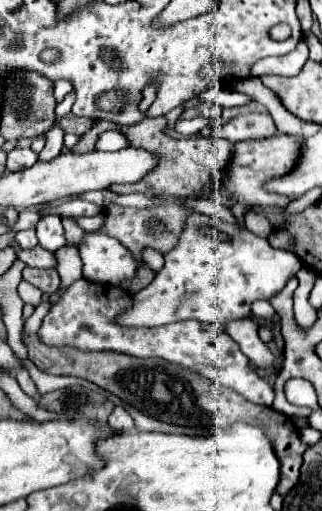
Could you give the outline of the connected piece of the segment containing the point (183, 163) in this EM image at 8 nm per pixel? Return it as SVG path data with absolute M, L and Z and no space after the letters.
M145 118L133 126L123 126L123 134L127 134L127 140L133 148L151 150L151 154L159 154L159 166L147 174L147 178L141 178L133 184L115 184L109 186L115 194L135 194L141 192L145 196L161 196L161 194L173 194L173 196L197 196L199 192L205 194L213 190L219 184L219 178L225 170L225 162L231 158L233 144L229 140L219 140L215 136L193 136L193 138L171 138L167 130L169 122L167 118Z

